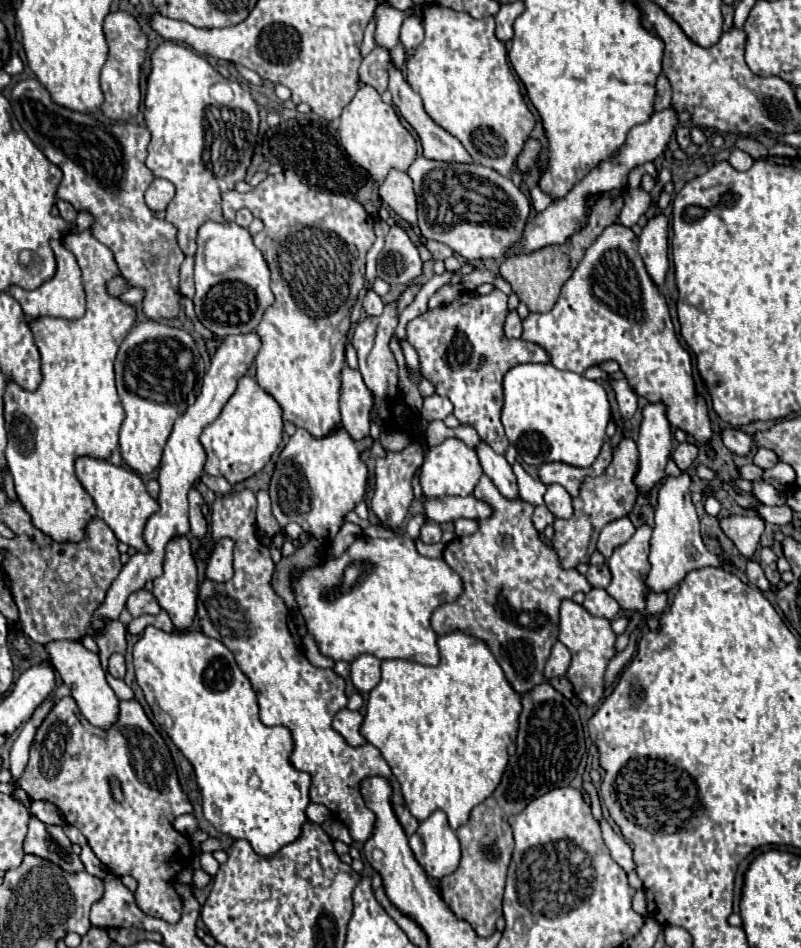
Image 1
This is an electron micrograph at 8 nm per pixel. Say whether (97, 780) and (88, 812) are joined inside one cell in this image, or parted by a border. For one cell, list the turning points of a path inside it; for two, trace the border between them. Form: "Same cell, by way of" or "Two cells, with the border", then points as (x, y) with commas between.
Same cell, by way of (88, 794)

